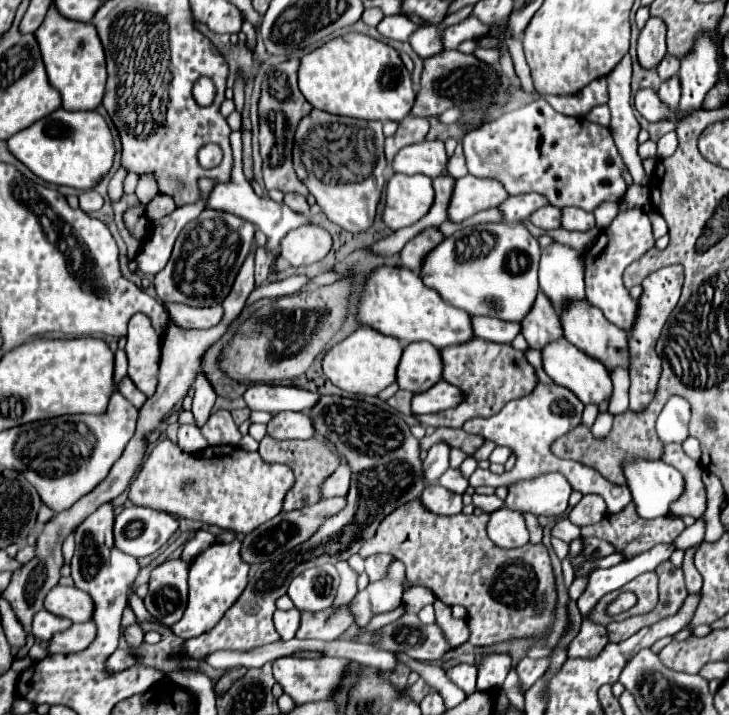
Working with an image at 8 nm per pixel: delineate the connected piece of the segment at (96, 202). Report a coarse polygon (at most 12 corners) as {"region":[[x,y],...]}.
{"region":[[96,190],[80,192],[80,208],[94,212],[104,204]]}

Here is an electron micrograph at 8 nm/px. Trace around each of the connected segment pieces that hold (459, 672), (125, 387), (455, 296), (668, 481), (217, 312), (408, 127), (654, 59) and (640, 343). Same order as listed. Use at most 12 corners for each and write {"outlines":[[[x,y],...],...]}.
{"outlines":[[[456,664],[446,676],[466,694],[476,692],[476,666]],[[130,376],[118,384],[118,392],[138,410],[146,396],[136,388]],[[478,224],[436,246],[422,280],[472,316],[522,322],[540,244]],[[660,460],[624,464],[642,518],[670,514],[682,474]],[[166,304],[172,320],[182,328],[216,326],[224,308],[192,308]],[[408,116],[394,136],[386,138],[386,160],[404,146],[422,142],[426,118]],[[650,18],[638,36],[638,62],[656,68],[666,56],[666,24]],[[682,266],[650,274],[630,342],[630,410],[654,400],[656,342],[678,304]]]}

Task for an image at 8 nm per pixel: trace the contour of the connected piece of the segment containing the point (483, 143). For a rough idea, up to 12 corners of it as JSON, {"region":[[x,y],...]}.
{"region":[[544,98],[462,138],[468,172],[592,212],[626,192],[608,128]]}

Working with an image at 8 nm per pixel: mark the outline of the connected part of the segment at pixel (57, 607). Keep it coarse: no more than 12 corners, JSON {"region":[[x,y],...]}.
{"region":[[54,586],[44,608],[72,622],[92,620],[94,600],[76,586]]}

